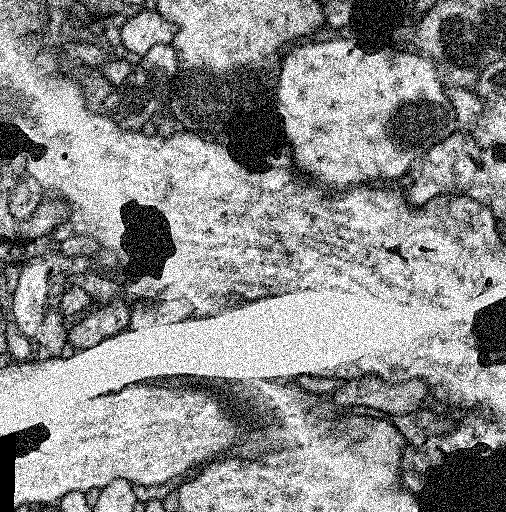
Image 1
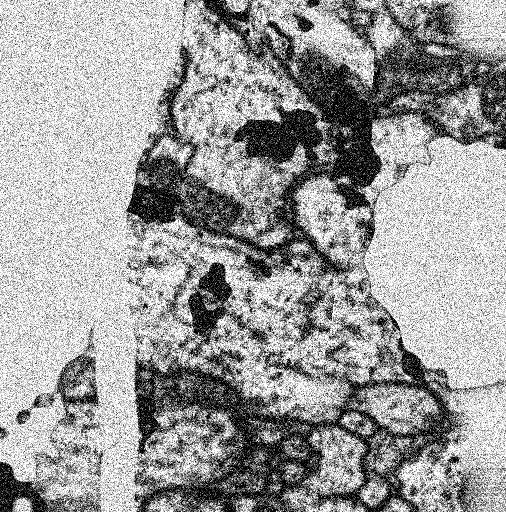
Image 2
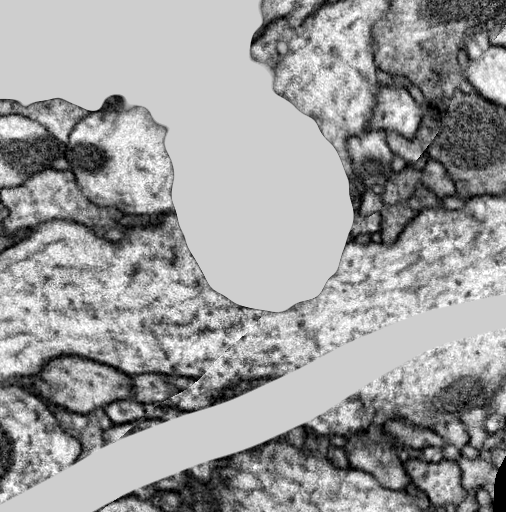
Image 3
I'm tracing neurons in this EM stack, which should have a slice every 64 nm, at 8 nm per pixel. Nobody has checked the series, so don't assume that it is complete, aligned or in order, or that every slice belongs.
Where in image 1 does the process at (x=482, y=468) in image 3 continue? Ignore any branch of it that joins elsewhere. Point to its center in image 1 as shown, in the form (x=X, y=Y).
(x=77, y=299)

